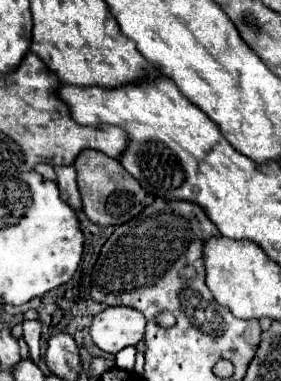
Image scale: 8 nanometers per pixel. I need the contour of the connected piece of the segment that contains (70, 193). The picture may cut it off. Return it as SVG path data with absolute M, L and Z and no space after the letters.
M58 166L58 168L56 168L56 174L58 174L60 198L62 198L74 212L80 212L80 210L82 210L82 198L80 198L80 192L78 192L74 166Z

